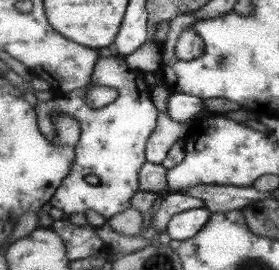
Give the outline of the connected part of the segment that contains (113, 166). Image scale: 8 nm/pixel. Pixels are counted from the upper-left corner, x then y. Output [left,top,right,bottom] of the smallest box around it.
[35,56,158,220]

